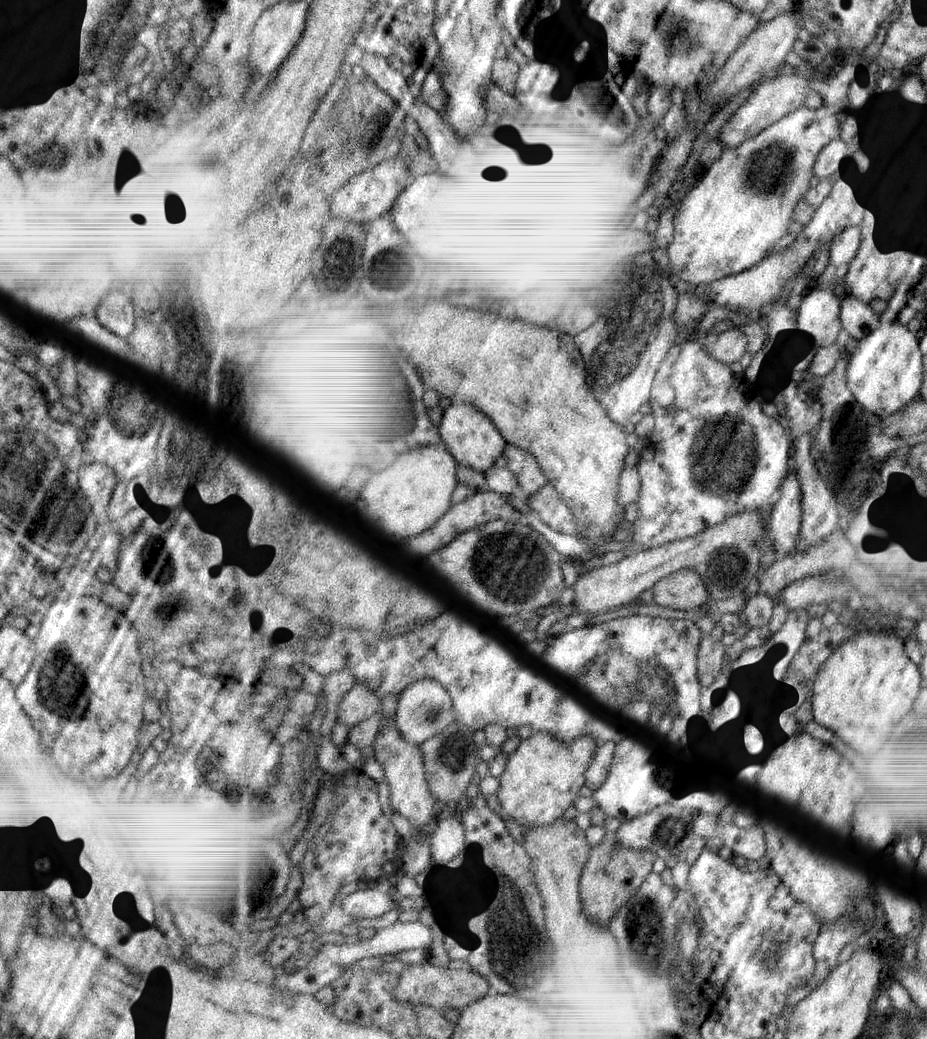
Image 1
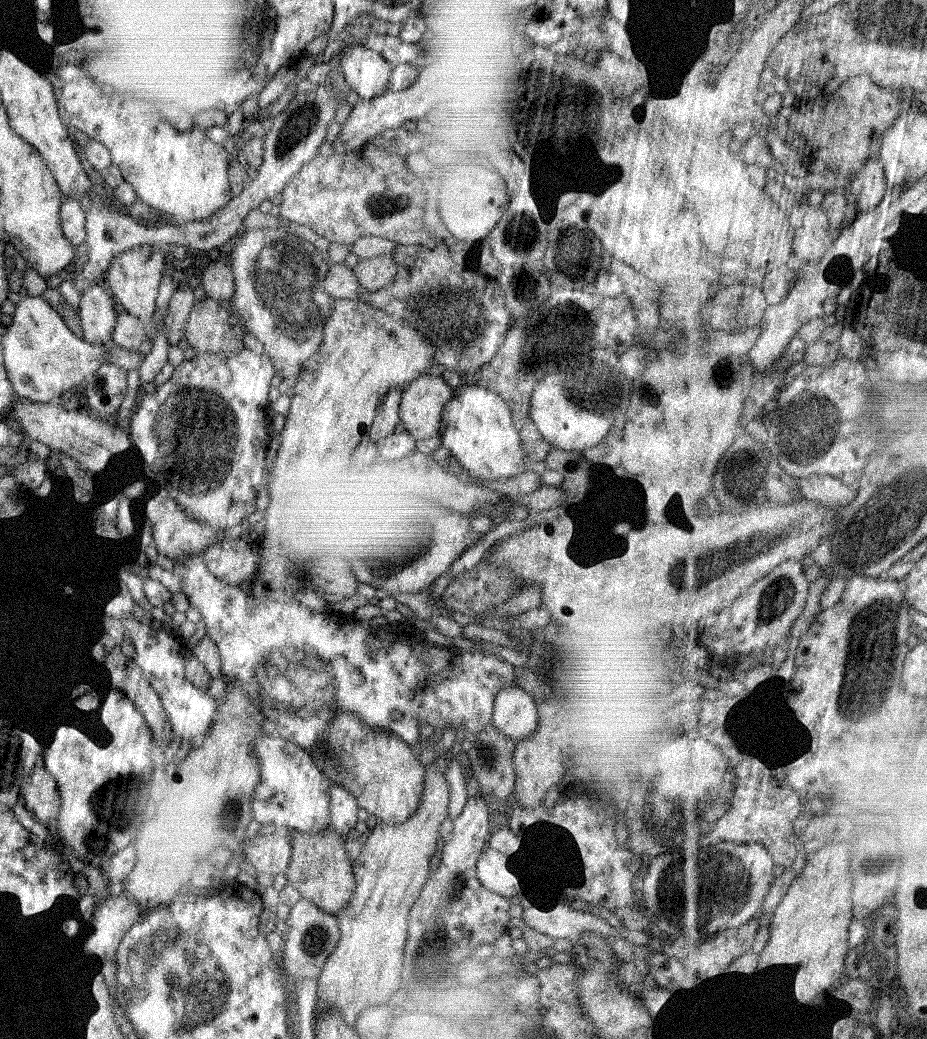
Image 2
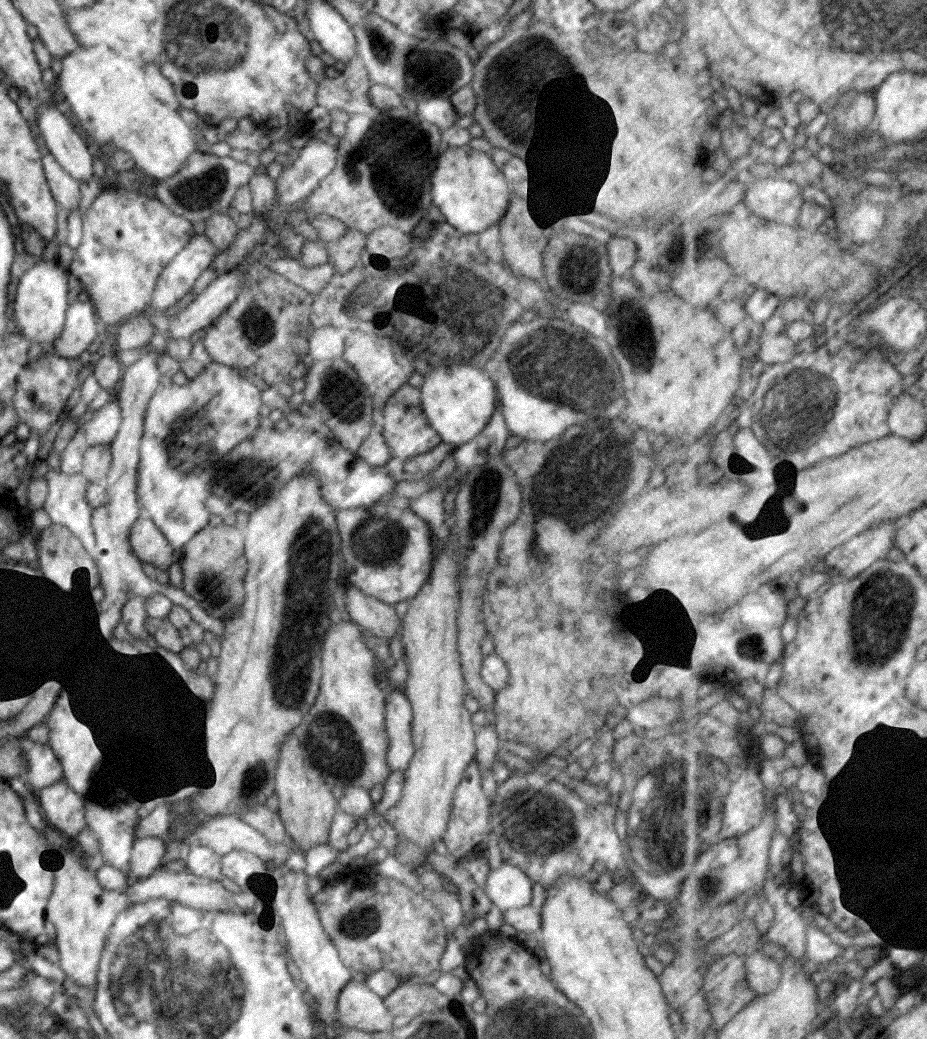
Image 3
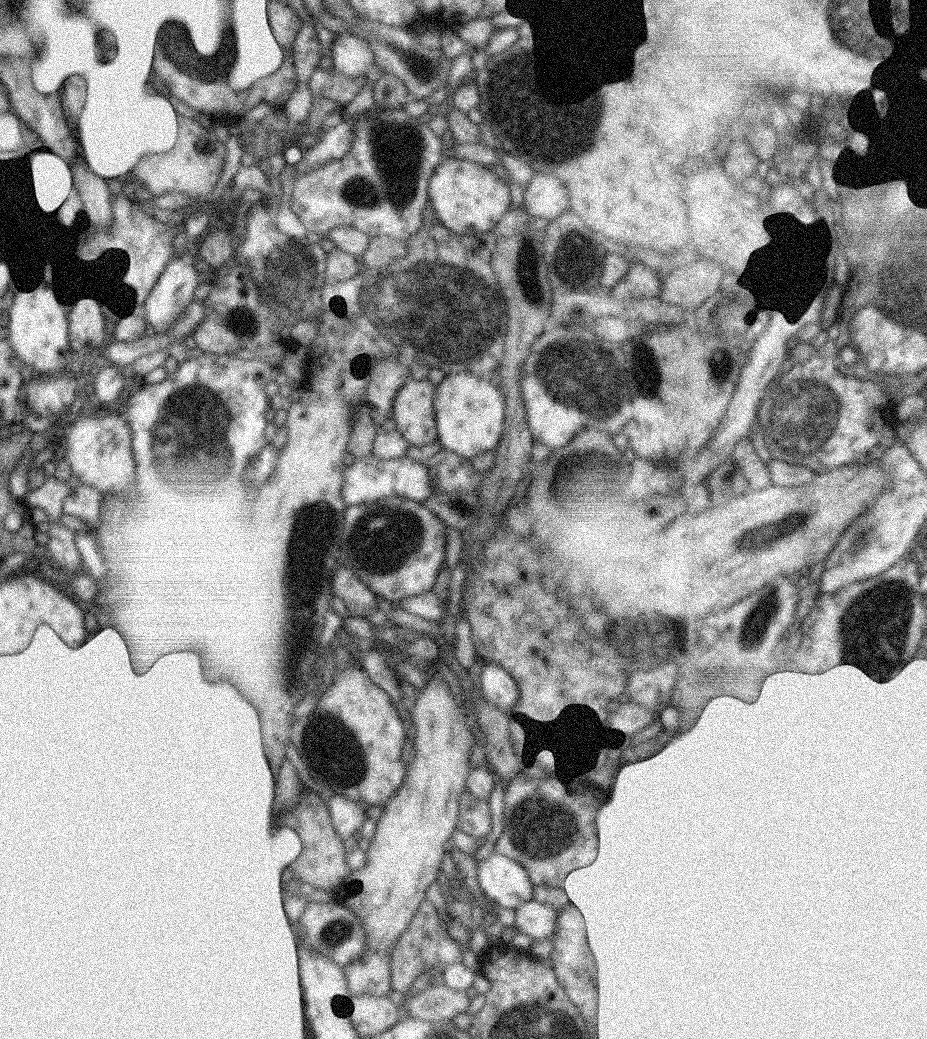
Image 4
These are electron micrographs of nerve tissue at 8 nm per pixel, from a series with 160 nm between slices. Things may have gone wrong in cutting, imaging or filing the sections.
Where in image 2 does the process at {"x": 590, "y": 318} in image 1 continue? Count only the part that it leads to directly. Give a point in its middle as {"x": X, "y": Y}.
{"x": 340, "y": 283}

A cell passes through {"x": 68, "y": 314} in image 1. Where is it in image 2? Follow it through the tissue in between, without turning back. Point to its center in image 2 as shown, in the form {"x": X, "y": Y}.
{"x": 812, "y": 227}

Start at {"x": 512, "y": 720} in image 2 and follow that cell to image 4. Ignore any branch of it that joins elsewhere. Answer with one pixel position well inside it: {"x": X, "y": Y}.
{"x": 498, "y": 686}

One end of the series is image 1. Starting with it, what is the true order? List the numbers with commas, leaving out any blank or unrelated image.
1, 2, 4, 3

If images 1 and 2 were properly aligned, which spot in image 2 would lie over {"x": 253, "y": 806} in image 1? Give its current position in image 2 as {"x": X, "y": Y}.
{"x": 681, "y": 820}

